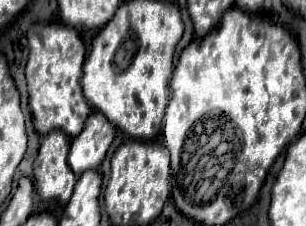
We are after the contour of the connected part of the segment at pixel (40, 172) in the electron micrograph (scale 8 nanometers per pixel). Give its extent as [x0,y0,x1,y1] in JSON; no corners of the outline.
[34,131,76,205]

